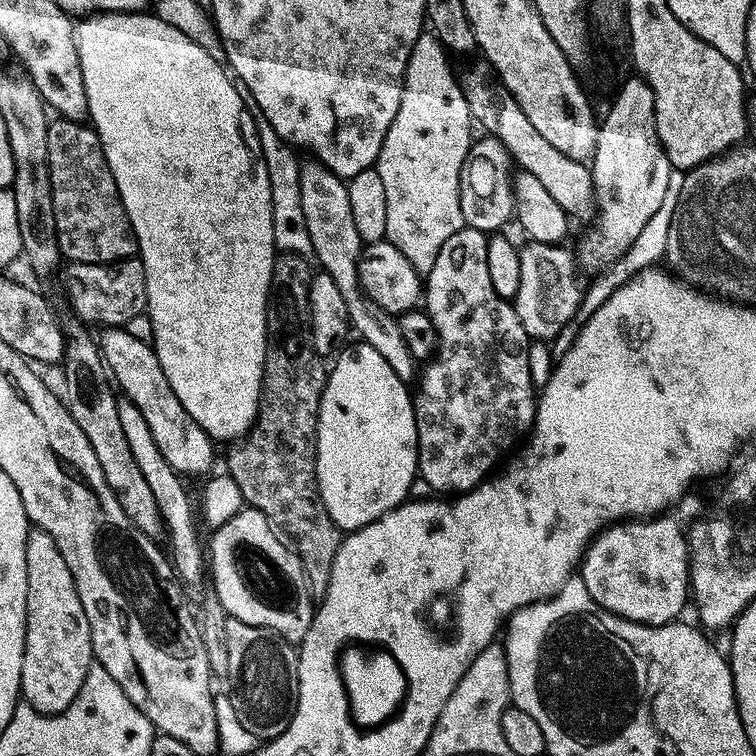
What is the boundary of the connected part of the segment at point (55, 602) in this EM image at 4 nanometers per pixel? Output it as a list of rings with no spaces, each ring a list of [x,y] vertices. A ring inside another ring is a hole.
[[[35,529],[27,540],[27,640],[26,654],[23,658],[23,686],[21,695],[25,703],[38,710],[44,716],[57,716],[65,713],[74,704],[81,693],[89,671],[94,667],[93,635],[90,634],[90,622],[78,597],[74,576],[66,558],[59,553],[58,546],[48,534]]]

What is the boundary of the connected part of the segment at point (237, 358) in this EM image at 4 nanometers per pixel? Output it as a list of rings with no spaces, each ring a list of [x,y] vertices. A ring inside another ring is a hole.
[[[94,14],[76,24],[75,42],[82,64],[86,95],[89,98],[90,124],[100,135],[106,162],[114,174],[114,182],[118,186],[124,209],[132,223],[139,259],[144,262],[148,283],[147,314],[153,322],[156,356],[162,362],[162,370],[174,394],[178,394],[178,402],[186,406],[186,414],[190,414],[190,418],[194,418],[194,422],[198,422],[198,426],[202,426],[202,430],[206,430],[206,434],[211,436],[213,441],[243,441],[260,417],[260,395],[264,389],[264,367],[268,357],[268,297],[272,295],[272,275],[278,255],[270,174],[256,145],[257,133],[244,132],[245,93],[221,61],[214,59],[208,51],[187,38],[186,34],[182,34],[180,30],[154,14]]]

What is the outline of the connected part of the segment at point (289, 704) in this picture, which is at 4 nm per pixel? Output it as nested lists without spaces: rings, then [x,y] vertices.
[[[231,618],[226,622],[226,641],[229,647],[230,680],[232,684],[236,683],[237,693],[235,692],[234,701],[242,726],[256,735],[260,742],[278,739],[282,734],[286,734],[286,730],[290,730],[290,722],[294,722],[298,706],[299,651],[270,630],[246,626],[246,622]]]

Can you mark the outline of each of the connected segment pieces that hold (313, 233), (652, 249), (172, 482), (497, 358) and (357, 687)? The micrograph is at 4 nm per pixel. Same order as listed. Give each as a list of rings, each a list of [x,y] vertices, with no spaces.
[[[305,163],[301,167],[300,185],[306,230],[310,234],[310,242],[314,242],[315,263],[320,263],[324,267],[321,269],[330,278],[334,278],[334,282],[338,282],[338,290],[342,290],[342,298],[346,298],[346,310],[352,316],[355,335],[360,335],[359,339],[363,343],[378,350],[378,354],[382,354],[382,358],[390,362],[390,370],[394,370],[394,374],[398,374],[406,382],[415,381],[418,376],[418,361],[414,354],[410,354],[406,338],[402,338],[399,319],[377,307],[360,284],[359,266],[366,245],[358,234],[358,226],[354,226],[354,210],[350,210],[348,184],[335,176],[324,164],[311,163]]]
[[[673,169],[669,181],[669,189],[666,190],[665,201],[662,202],[661,209],[654,214],[654,217],[650,218],[650,223],[643,230],[642,234],[635,240],[634,246],[631,250],[623,256],[622,259],[615,261],[605,272],[603,277],[597,278],[592,287],[588,286],[585,291],[583,302],[580,304],[579,313],[575,319],[572,320],[570,326],[562,330],[562,334],[558,336],[556,340],[552,342],[551,349],[553,352],[553,359],[560,361],[569,353],[574,346],[574,342],[580,336],[581,329],[588,324],[589,320],[606,305],[610,298],[617,292],[618,289],[622,289],[625,285],[630,284],[641,273],[651,271],[660,260],[661,262],[667,257],[671,244],[669,242],[670,226],[673,225],[673,216],[677,212],[678,202],[680,201],[682,194],[682,186],[684,185],[685,173],[682,173],[676,169]]]
[[[127,398],[121,399],[118,406],[118,418],[122,421],[122,431],[126,433],[126,442],[130,442],[134,462],[138,462],[138,467],[142,469],[142,475],[146,477],[146,483],[150,485],[154,499],[158,502],[158,510],[164,519],[166,540],[172,543],[170,559],[176,569],[177,577],[185,585],[200,584],[203,580],[205,583],[206,552],[205,549],[203,552],[200,546],[200,534],[196,530],[198,514],[195,509],[192,510],[192,500],[184,489],[185,481],[179,472],[172,469],[170,462],[162,458],[162,450],[158,450],[158,442],[154,442],[154,434],[150,434],[150,425],[146,423],[146,418],[142,418],[142,410],[138,410],[138,406],[131,404]]]
[[[465,226],[465,228],[461,230],[461,232],[459,232],[458,234],[454,234],[454,238],[450,238],[450,242],[446,242],[446,246],[442,246],[442,250],[440,251],[440,253],[438,254],[438,258],[434,262],[434,270],[426,278],[426,311],[428,313],[428,317],[432,319],[432,325],[436,328],[436,339],[438,341],[438,358],[433,359],[431,363],[429,363],[427,367],[425,367],[429,367],[425,370],[425,372],[423,369],[422,375],[419,377],[418,380],[418,385],[420,384],[420,393],[418,391],[415,393],[414,403],[416,406],[416,425],[418,426],[418,442],[420,443],[420,471],[418,473],[418,476],[421,481],[425,480],[425,482],[428,483],[434,491],[436,491],[433,492],[436,494],[463,494],[466,492],[472,492],[475,490],[475,488],[479,488],[485,480],[489,479],[490,473],[493,471],[493,469],[491,470],[491,468],[494,467],[495,464],[498,463],[499,460],[502,459],[503,456],[506,455],[507,452],[510,451],[511,448],[514,447],[520,439],[522,439],[521,441],[523,441],[525,437],[527,437],[529,433],[531,433],[536,423],[536,410],[538,407],[538,385],[536,385],[532,378],[530,354],[528,353],[528,349],[530,347],[530,337],[526,334],[526,330],[524,329],[524,327],[522,326],[522,322],[518,318],[518,314],[516,313],[515,307],[513,307],[513,305],[509,303],[509,301],[503,300],[502,297],[499,297],[497,291],[494,290],[494,285],[490,280],[489,263],[487,262],[488,241],[489,237],[485,235],[485,233],[479,232],[478,230],[474,230],[473,228]]]
[[[354,646],[341,656],[340,669],[351,702],[352,720],[360,728],[379,728],[397,715],[408,693],[408,679],[392,655]]]

